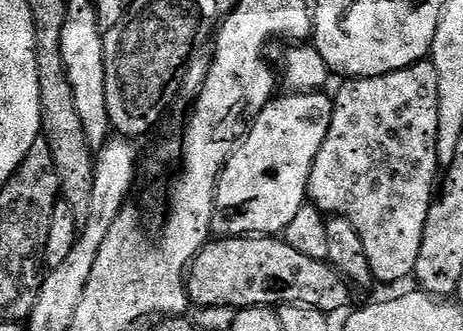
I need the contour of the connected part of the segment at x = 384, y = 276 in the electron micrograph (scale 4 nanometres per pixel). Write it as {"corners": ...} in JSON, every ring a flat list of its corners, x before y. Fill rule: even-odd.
{"corners":[[422,61,404,71,366,79,350,78,342,83,345,84,335,94,327,141,323,141,323,149,319,149,311,169,308,198,326,216,346,218,360,233,372,278,377,283,397,283,410,278,419,261,427,213,439,183,439,77,433,62]]}

